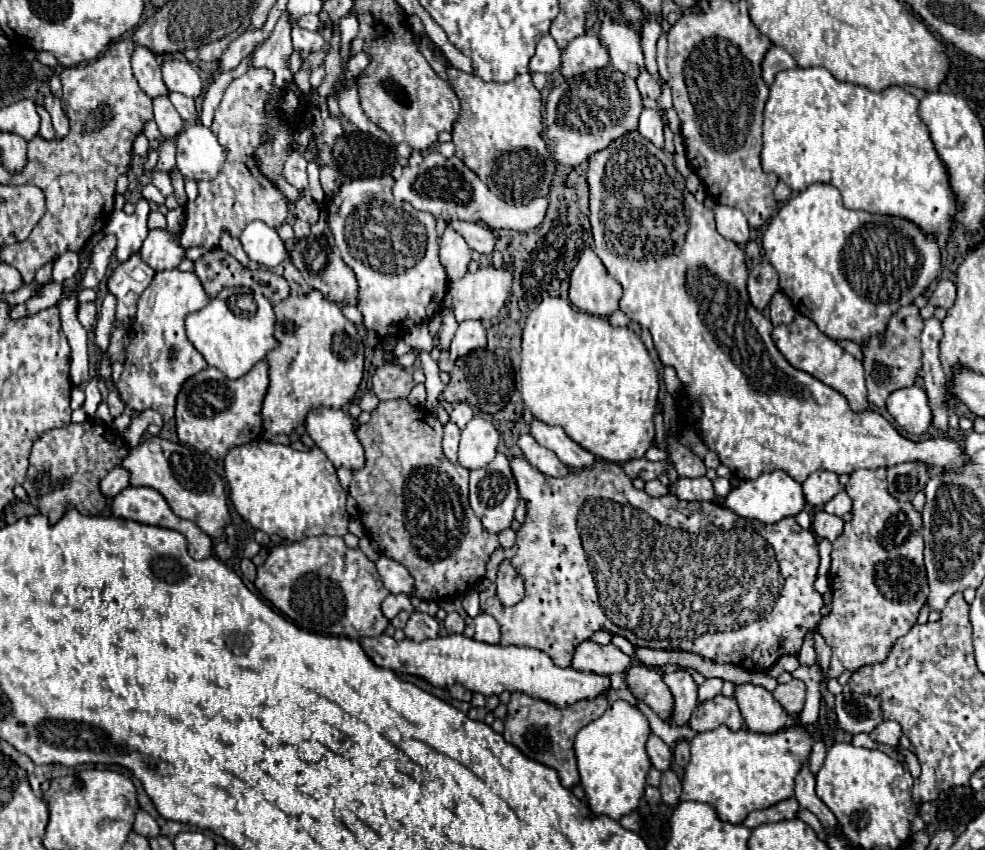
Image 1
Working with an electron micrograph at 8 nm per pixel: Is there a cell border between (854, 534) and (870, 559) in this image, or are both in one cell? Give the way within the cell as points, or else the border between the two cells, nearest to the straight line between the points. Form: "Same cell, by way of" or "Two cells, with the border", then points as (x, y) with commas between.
Same cell, by way of (853, 552)

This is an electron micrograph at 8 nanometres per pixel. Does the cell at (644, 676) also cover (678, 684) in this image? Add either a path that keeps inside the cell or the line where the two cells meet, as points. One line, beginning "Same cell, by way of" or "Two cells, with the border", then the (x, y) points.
Two cells, with the border (663, 674), (664, 683), (672, 692), (672, 697), (674, 700), (674, 706), (672, 716), (670, 717), (670, 722)

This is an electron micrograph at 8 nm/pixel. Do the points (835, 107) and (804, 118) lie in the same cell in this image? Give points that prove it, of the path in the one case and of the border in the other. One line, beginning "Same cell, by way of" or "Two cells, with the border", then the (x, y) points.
Same cell, by way of (827, 119)

